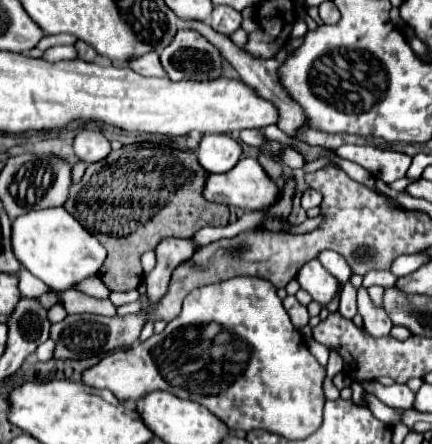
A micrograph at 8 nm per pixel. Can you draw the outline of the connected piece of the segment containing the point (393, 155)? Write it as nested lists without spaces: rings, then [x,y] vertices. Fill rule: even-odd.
[[[342,144],[336,154],[340,158],[352,160],[366,168],[370,174],[374,174],[380,180],[394,182],[398,178],[404,178],[412,162],[411,156],[394,150],[382,150],[376,146],[356,146],[356,144]]]

